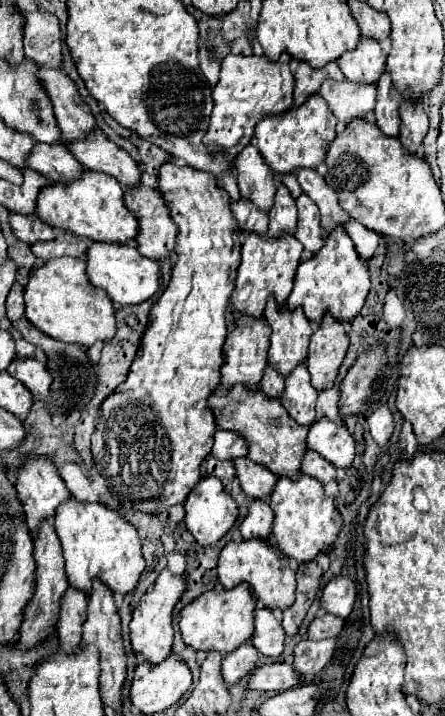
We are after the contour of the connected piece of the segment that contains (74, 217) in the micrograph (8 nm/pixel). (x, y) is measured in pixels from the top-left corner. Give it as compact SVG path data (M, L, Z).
M86 170L76 184L52 184L48 188L42 188L36 214L52 228L72 232L80 238L88 238L94 242L126 244L138 234L138 220L124 206L122 186L110 176L104 176L102 172L96 174L92 170Z

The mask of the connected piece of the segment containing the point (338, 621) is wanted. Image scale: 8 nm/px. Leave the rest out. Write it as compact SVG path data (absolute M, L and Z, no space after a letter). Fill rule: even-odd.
M318 614L318 618L310 624L308 628L308 638L312 640L324 640L324 638L334 638L342 632L344 628L344 620L340 616L334 614Z

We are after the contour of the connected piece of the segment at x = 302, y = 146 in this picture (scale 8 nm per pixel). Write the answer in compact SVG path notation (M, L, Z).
M312 96L300 108L288 110L284 116L266 116L256 126L256 146L274 174L292 174L298 168L316 168L324 162L328 144L336 138L336 118L328 112L328 104L320 96Z

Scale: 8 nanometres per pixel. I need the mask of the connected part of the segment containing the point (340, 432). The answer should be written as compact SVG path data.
M318 418L308 432L308 448L318 452L336 468L350 468L354 460L354 438L346 426L338 426L328 418Z

